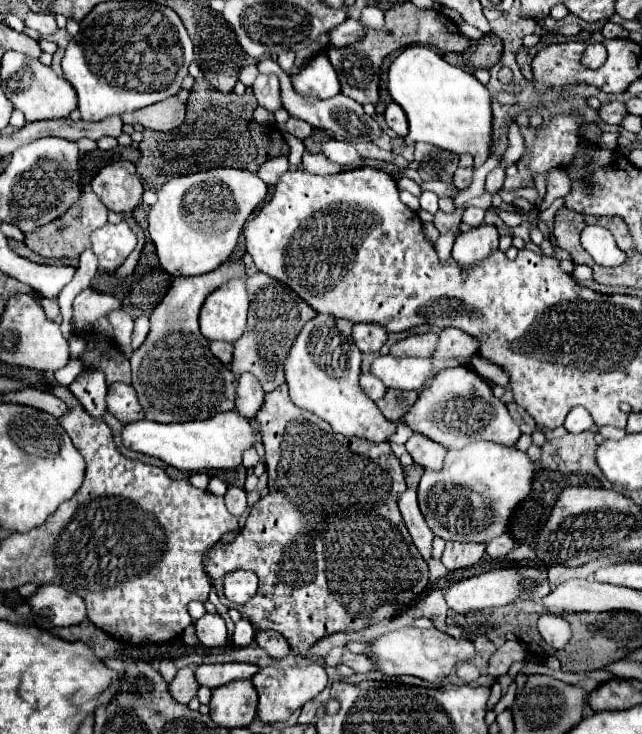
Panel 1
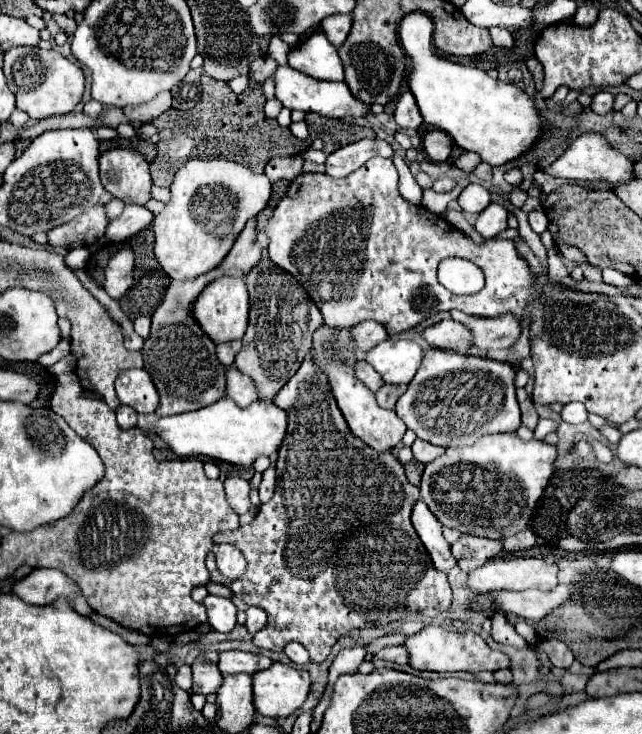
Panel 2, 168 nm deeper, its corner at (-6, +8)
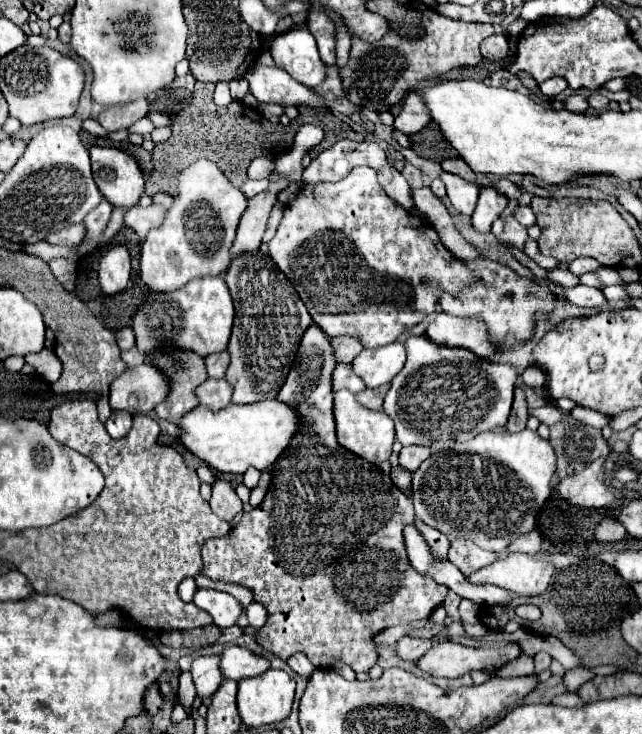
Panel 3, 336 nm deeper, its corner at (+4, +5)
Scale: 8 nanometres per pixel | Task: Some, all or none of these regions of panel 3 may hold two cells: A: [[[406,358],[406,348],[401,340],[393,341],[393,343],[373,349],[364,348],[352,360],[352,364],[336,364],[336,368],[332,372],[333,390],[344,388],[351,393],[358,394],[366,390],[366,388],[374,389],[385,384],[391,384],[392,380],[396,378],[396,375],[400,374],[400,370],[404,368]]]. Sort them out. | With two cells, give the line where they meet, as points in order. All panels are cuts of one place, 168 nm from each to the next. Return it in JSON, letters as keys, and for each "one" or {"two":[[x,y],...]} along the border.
{"A":{"two":[[352,364],[353,370],[367,387]]}}

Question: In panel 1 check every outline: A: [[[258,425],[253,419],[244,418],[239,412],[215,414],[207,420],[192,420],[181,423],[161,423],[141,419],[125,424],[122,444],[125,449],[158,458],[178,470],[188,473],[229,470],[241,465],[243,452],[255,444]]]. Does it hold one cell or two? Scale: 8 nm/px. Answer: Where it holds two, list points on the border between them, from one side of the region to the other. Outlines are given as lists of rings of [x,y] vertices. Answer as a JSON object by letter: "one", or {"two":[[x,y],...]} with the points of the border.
{"A":"one"}

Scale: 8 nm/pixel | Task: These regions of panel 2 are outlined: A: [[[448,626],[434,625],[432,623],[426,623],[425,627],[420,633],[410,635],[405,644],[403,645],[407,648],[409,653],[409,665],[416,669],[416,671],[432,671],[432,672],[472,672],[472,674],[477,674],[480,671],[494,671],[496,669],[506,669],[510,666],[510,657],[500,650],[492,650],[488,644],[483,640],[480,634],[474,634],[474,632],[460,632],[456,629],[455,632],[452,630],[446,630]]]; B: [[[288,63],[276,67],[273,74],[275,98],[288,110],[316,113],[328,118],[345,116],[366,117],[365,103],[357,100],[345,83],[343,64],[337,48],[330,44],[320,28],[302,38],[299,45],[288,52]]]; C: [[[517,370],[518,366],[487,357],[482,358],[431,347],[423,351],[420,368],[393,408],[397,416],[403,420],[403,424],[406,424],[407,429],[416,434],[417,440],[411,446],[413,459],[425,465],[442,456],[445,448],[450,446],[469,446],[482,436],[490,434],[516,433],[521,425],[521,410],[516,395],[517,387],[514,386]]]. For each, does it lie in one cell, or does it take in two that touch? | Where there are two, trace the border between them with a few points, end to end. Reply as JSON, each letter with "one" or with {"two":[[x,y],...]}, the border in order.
{"A":"one","B":{"two":[[287,65],[317,79],[344,81]]},"C":{"two":[[417,439],[440,445],[444,449]]}}

